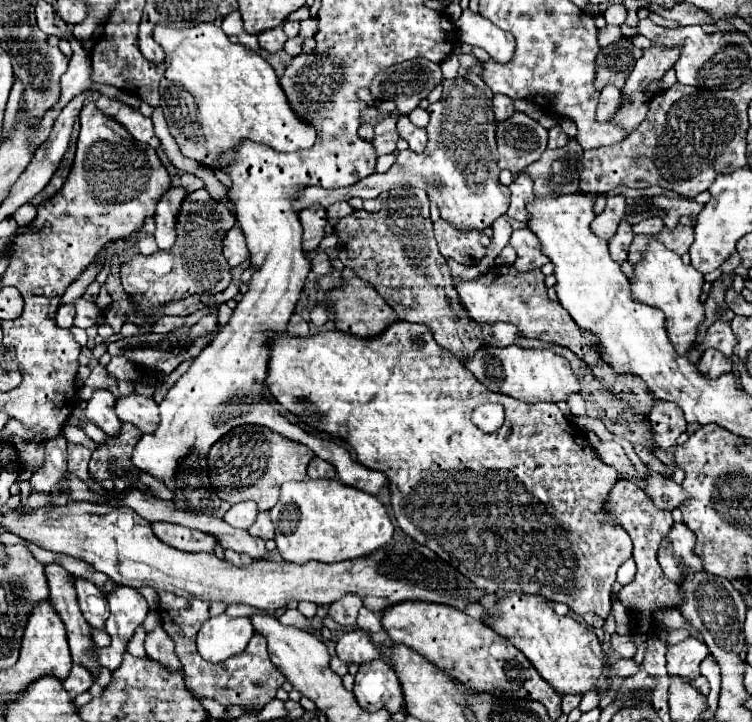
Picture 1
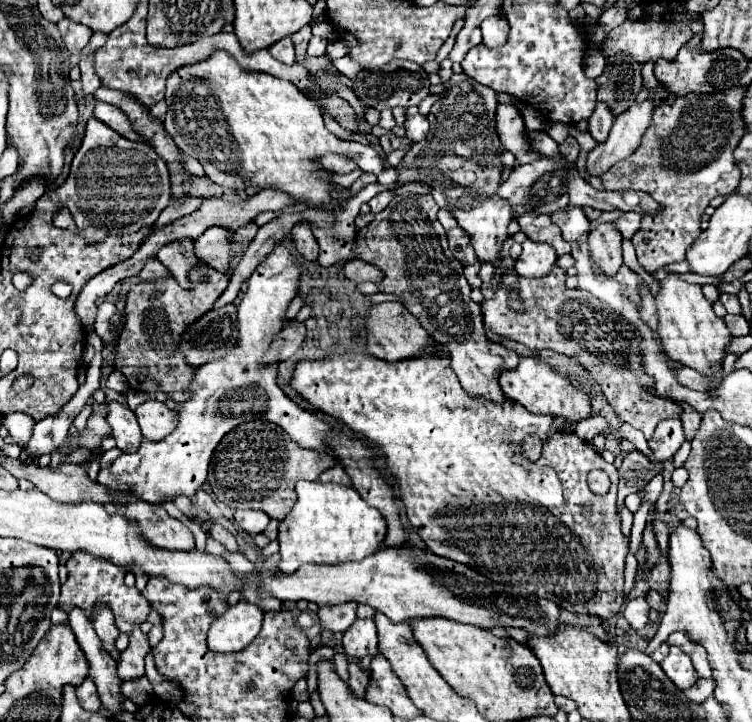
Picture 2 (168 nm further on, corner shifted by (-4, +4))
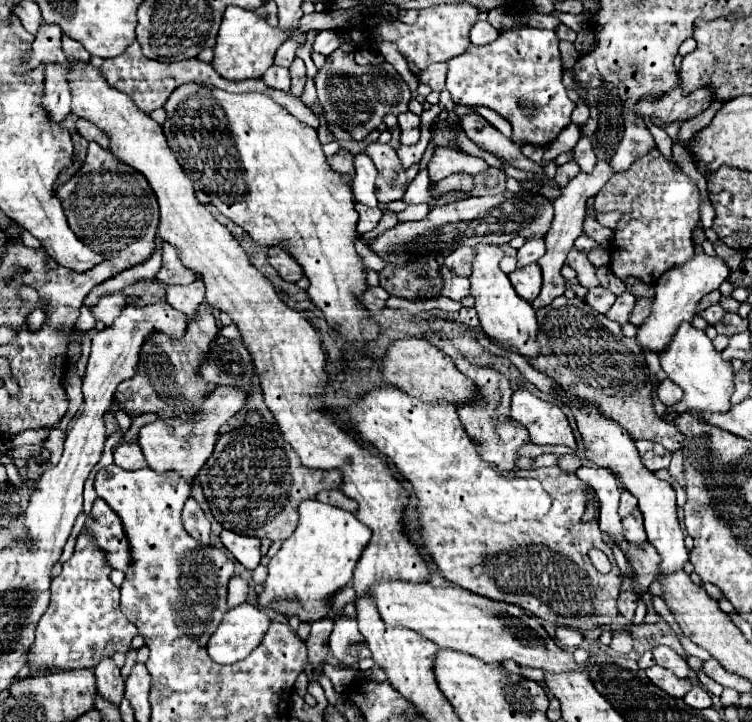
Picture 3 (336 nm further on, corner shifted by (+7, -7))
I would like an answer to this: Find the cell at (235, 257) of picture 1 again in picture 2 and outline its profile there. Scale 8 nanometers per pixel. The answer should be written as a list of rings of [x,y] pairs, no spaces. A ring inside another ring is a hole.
[[[209,227],[201,237],[193,239],[193,249],[195,249],[195,255],[205,263],[205,265],[211,265],[213,269],[217,269],[219,273],[231,273],[231,261],[233,261],[233,253],[235,253],[235,245],[239,243],[233,243],[229,239],[229,233],[223,229],[223,227]]]

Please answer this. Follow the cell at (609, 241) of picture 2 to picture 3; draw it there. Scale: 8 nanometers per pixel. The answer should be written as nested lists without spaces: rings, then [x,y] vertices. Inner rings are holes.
[[[594,286],[594,288],[588,288],[588,294],[586,294],[586,298],[584,298],[594,310],[598,310],[598,312],[606,312],[612,304],[614,304],[614,300],[616,300],[616,296],[612,294],[612,292],[608,292],[606,288],[602,288],[602,286]]]

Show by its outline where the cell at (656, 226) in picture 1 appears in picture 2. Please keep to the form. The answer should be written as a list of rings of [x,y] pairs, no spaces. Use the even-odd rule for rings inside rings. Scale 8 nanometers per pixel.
[[[623,213],[623,215],[621,215],[619,219],[615,219],[613,223],[615,223],[617,231],[623,233],[625,239],[631,239],[633,233],[637,231],[637,227],[639,227],[639,221],[641,221],[641,215],[639,215],[639,213]]]

